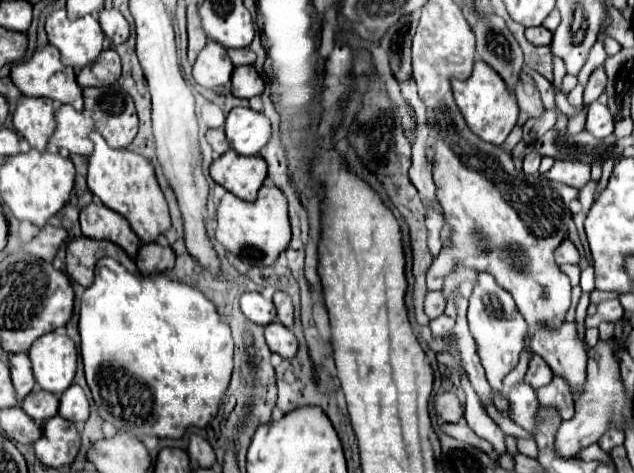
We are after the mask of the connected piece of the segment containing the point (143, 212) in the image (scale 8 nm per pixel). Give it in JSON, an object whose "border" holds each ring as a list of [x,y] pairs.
{"border":[[[92,132],[90,138],[94,142],[94,152],[88,158],[88,188],[104,206],[122,214],[142,242],[154,242],[170,228],[168,204],[158,186],[154,166],[140,154],[110,148],[98,132]]]}

